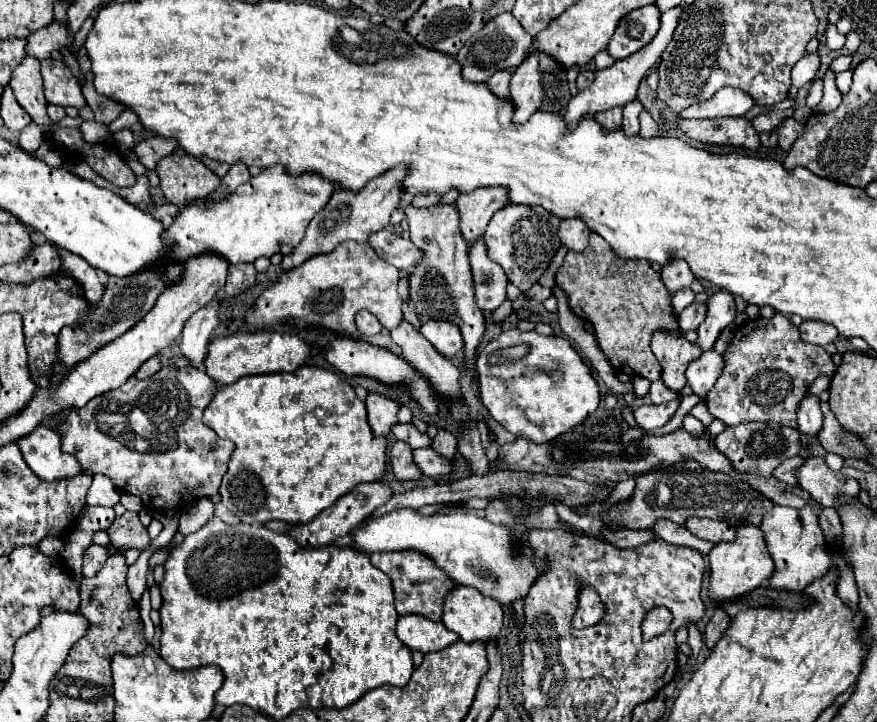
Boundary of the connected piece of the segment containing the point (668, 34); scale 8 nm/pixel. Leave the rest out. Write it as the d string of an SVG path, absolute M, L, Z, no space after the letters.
M679 6L679 8L673 8L673 10L667 10L661 14L661 28L657 30L653 42L649 42L649 46L643 46L637 54L629 56L629 58L623 58L623 60L617 60L611 68L605 68L605 70L599 70L595 72L595 80L593 84L579 92L577 96L573 96L563 112L563 118L565 118L565 124L569 130L577 128L577 124L587 118L587 116L595 116L599 112L605 112L605 110L611 110L615 106L623 108L627 102L635 100L635 94L637 94L637 88L639 88L639 82L643 80L643 76L653 68L653 64L657 64L657 60L661 58L665 46L669 44L669 40L673 38L673 30L677 28L677 22L679 22L679 16L681 12L685 12L685 6Z

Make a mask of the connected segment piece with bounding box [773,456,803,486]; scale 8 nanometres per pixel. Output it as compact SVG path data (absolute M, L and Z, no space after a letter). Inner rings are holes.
M801 456L787 458L785 462L781 462L781 466L777 466L777 470L773 472L773 478L787 486L797 486L797 478L793 478L793 470L797 470L797 466L801 466L801 462L803 462Z

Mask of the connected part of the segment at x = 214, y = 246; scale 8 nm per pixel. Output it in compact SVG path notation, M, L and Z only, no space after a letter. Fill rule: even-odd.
M283 164L269 166L241 184L227 200L211 204L211 208L203 202L187 206L165 230L165 240L175 242L173 252L179 260L187 260L201 252L217 252L229 264L255 262L261 256L271 258L279 252L281 244L297 246L303 240L307 224L323 210L335 190L337 184L325 180L321 174L303 172L293 176Z

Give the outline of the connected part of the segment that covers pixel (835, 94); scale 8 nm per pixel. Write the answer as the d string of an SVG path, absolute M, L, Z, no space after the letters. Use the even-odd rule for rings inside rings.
M827 69L824 76L823 100L821 100L821 104L817 106L817 112L821 112L821 114L833 112L833 110L841 104L841 98L843 98L843 96L841 96L841 92L837 90L835 84L835 73Z

